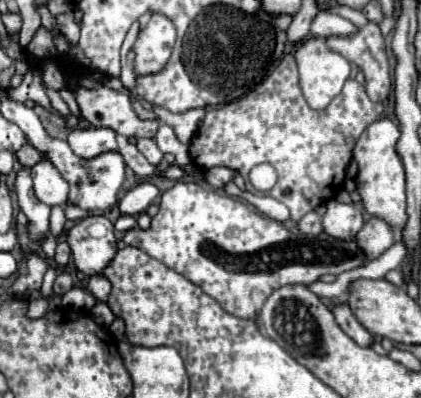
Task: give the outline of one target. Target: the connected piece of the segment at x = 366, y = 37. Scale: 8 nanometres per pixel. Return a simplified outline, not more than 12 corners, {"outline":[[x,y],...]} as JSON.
{"outline":[[377,23],[329,37],[365,73],[365,89],[383,103],[391,91],[385,41]]}

